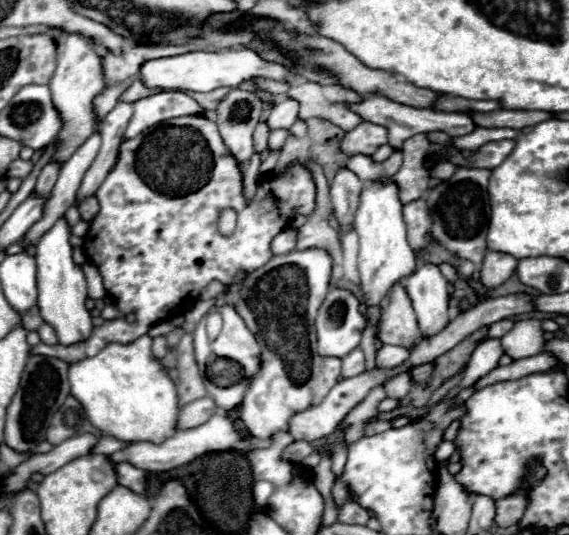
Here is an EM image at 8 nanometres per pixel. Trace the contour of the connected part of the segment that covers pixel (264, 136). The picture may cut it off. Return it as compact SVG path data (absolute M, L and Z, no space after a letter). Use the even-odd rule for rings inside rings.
M260 123L254 131L254 149L256 153L262 153L268 145L268 127L264 123Z

